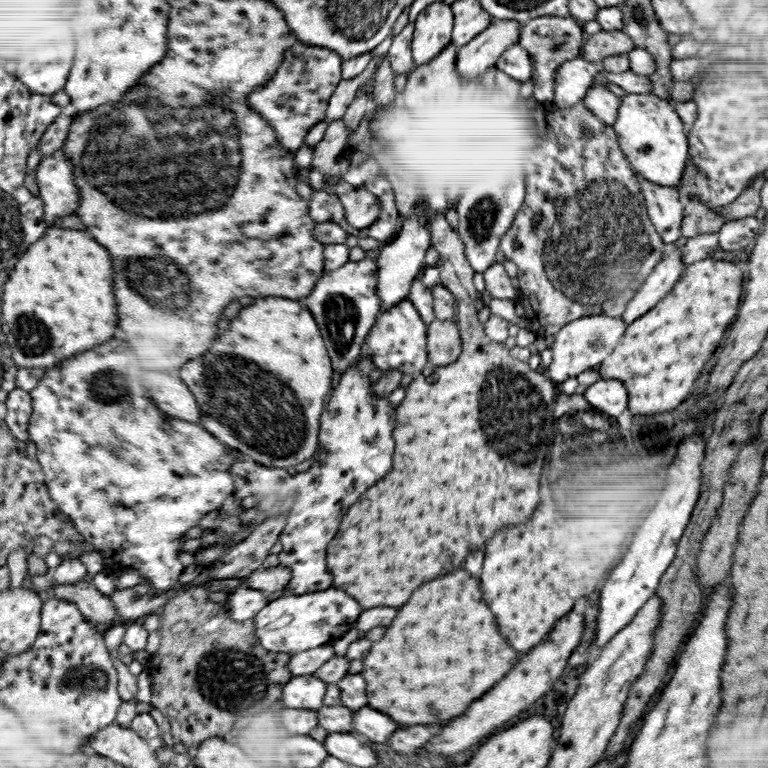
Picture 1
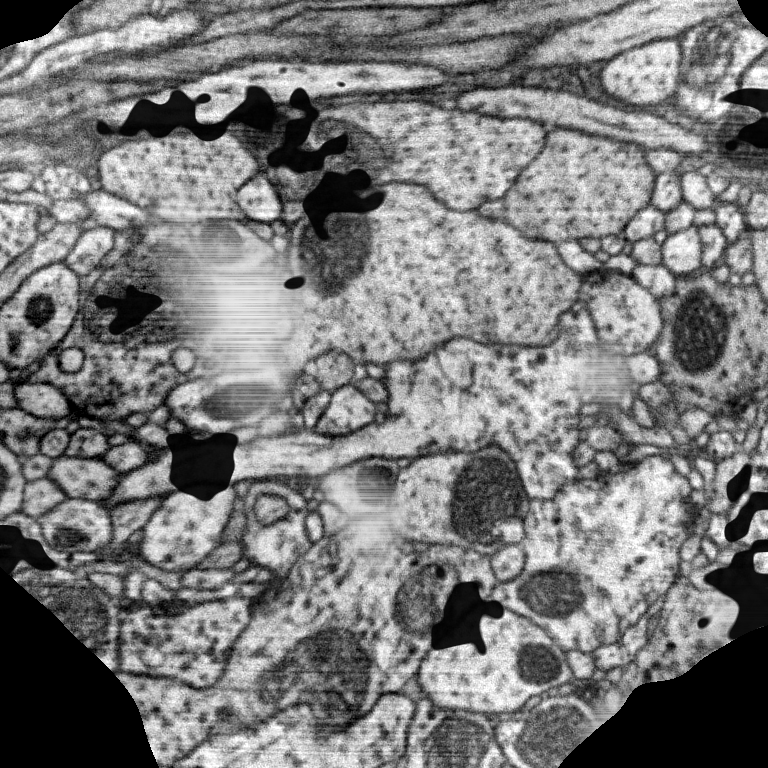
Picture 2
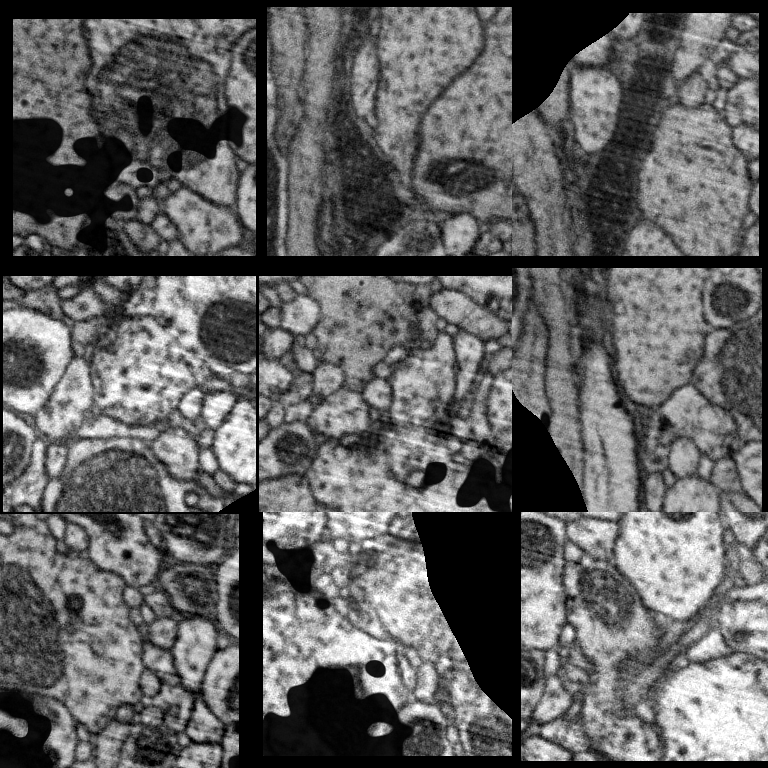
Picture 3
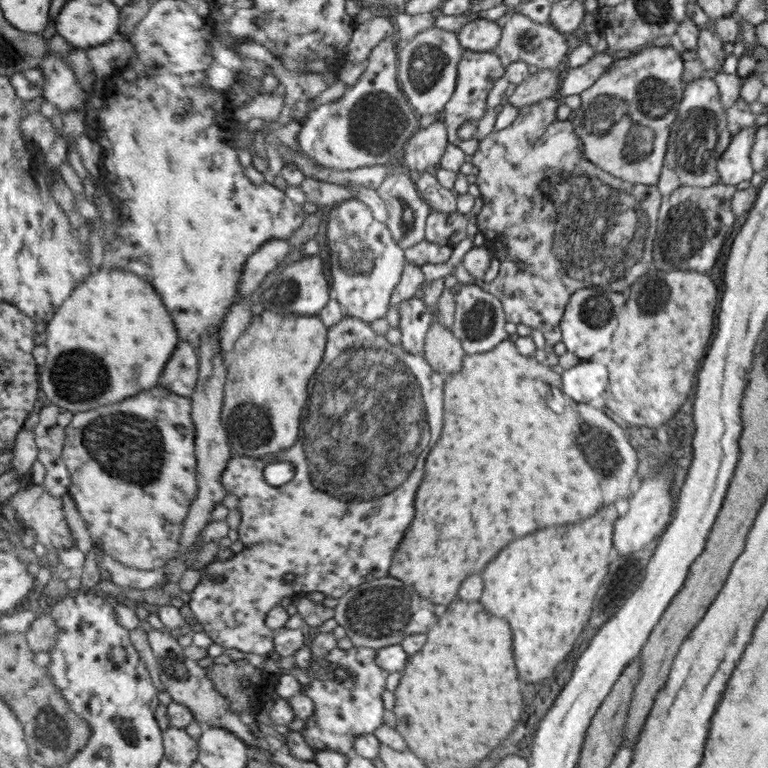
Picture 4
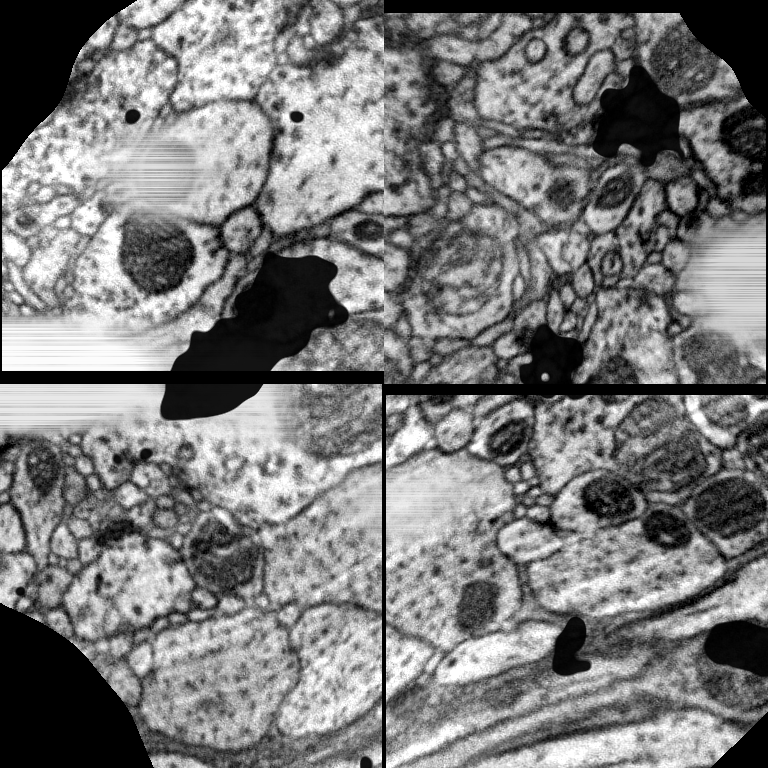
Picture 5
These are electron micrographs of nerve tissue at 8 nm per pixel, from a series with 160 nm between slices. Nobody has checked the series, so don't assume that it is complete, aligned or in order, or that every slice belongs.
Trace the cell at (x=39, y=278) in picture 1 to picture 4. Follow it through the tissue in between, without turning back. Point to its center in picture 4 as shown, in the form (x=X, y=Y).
(x=107, y=345)

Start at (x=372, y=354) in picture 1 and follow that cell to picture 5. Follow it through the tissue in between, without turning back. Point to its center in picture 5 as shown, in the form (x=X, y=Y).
(x=466, y=288)

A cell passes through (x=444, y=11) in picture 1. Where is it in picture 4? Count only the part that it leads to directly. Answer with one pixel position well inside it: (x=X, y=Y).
(x=429, y=67)

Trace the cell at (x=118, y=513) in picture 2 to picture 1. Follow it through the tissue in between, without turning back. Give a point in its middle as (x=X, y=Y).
(x=401, y=50)

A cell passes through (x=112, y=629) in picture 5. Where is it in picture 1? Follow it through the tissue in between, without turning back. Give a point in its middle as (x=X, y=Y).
(x=374, y=726)

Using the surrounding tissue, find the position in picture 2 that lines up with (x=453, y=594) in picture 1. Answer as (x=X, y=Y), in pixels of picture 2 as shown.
(x=518, y=213)

